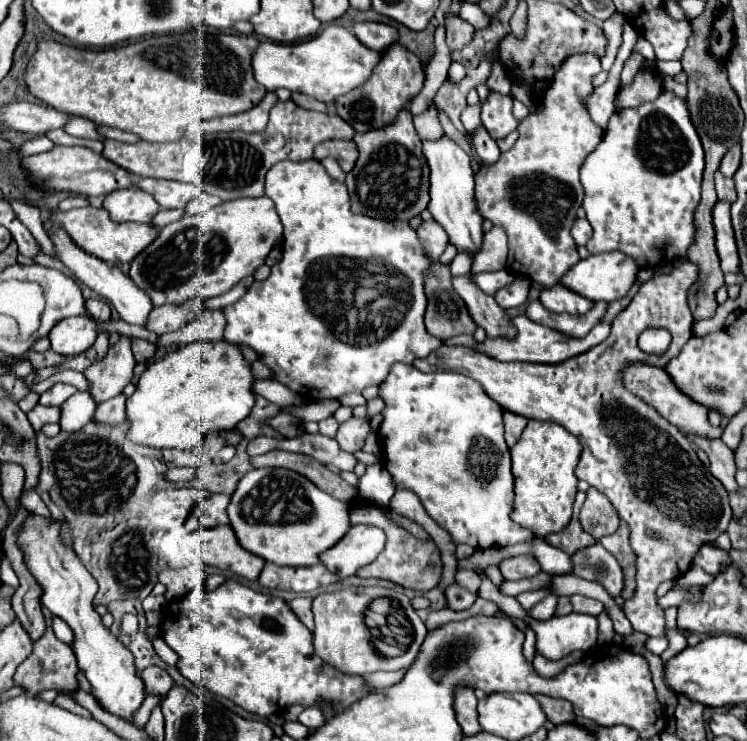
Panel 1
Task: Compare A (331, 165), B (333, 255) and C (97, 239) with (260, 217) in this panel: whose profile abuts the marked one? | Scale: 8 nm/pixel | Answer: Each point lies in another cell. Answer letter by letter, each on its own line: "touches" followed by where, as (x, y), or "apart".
A: apart
B: touches (278, 217)
C: touches (145, 247)

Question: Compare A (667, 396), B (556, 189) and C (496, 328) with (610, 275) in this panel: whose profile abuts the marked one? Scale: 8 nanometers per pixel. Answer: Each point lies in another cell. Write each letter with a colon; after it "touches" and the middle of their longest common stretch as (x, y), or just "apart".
A: apart
B: touches (568, 269)
C: apart

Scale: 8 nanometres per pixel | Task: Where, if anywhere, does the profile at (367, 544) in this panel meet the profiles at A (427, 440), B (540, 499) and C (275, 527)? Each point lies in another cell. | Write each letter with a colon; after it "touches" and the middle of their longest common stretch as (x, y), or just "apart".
A: apart
B: apart
C: touches (333, 545)

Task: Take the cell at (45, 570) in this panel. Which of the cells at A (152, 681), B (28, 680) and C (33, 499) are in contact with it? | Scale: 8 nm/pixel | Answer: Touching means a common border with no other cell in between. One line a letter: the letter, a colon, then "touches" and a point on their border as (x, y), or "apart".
A: touches (142, 681)
B: touches (75, 656)
C: touches (39, 515)

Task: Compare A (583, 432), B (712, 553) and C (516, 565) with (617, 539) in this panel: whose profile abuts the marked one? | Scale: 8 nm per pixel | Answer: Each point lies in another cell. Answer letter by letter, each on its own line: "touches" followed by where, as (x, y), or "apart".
A: touches (635, 557)
B: apart
C: apart

